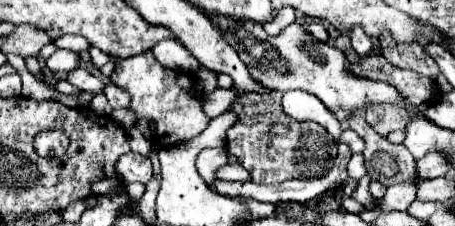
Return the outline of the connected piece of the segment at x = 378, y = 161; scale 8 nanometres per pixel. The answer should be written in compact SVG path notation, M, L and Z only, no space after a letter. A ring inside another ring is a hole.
M351 116L347 126L365 140L363 156L371 180L391 186L417 178L417 162L403 144L389 142L385 136L377 134L361 116Z

